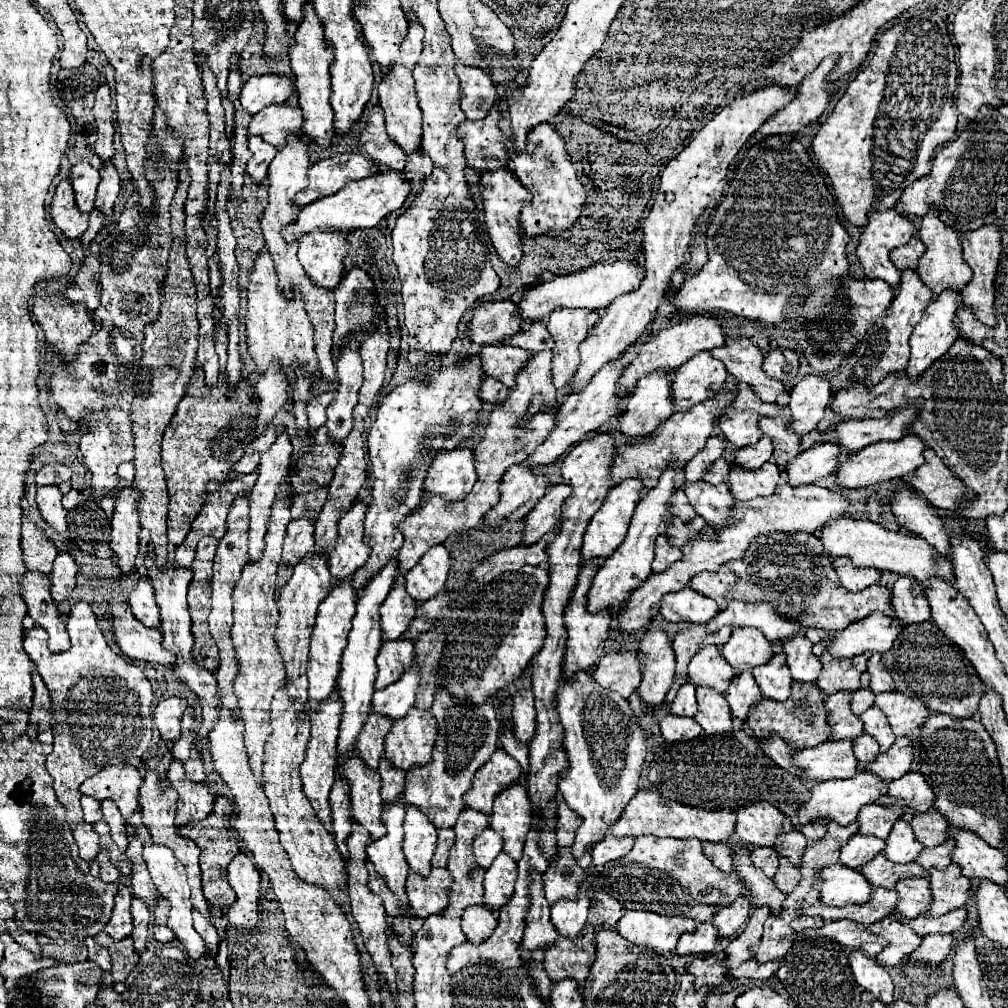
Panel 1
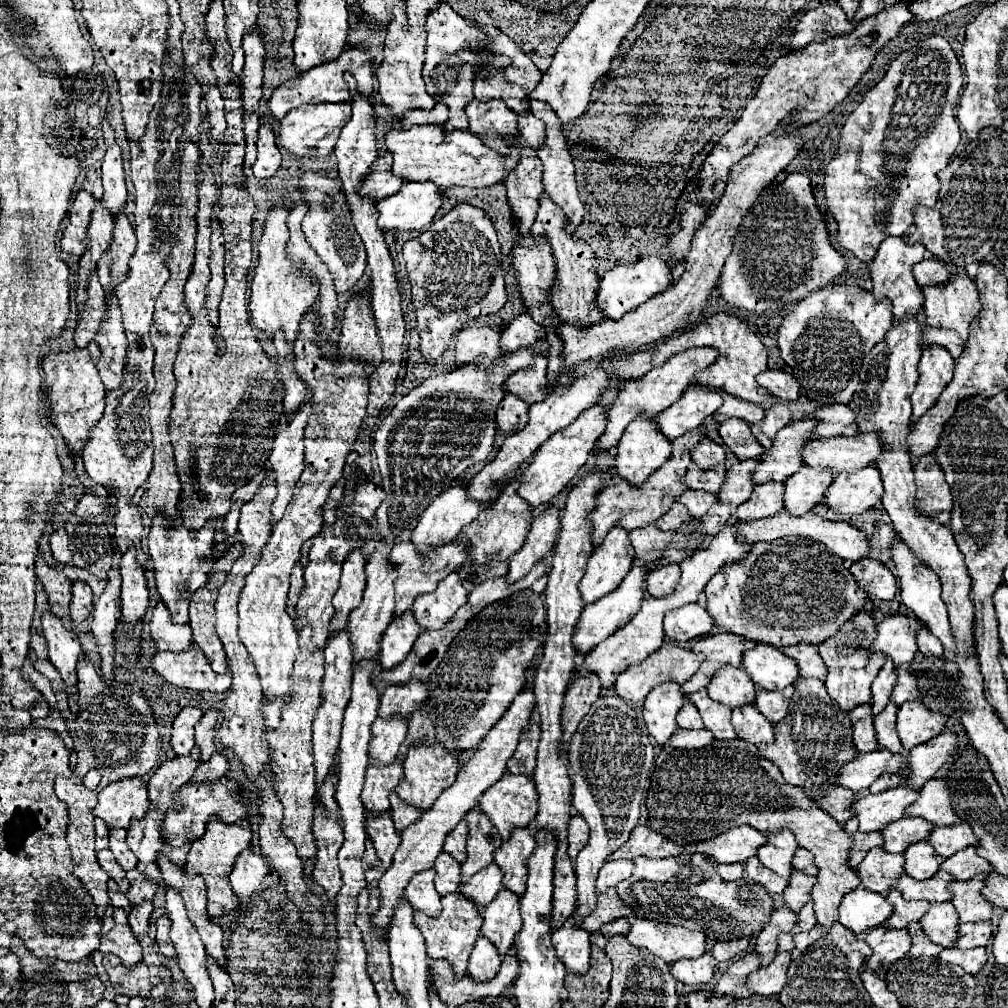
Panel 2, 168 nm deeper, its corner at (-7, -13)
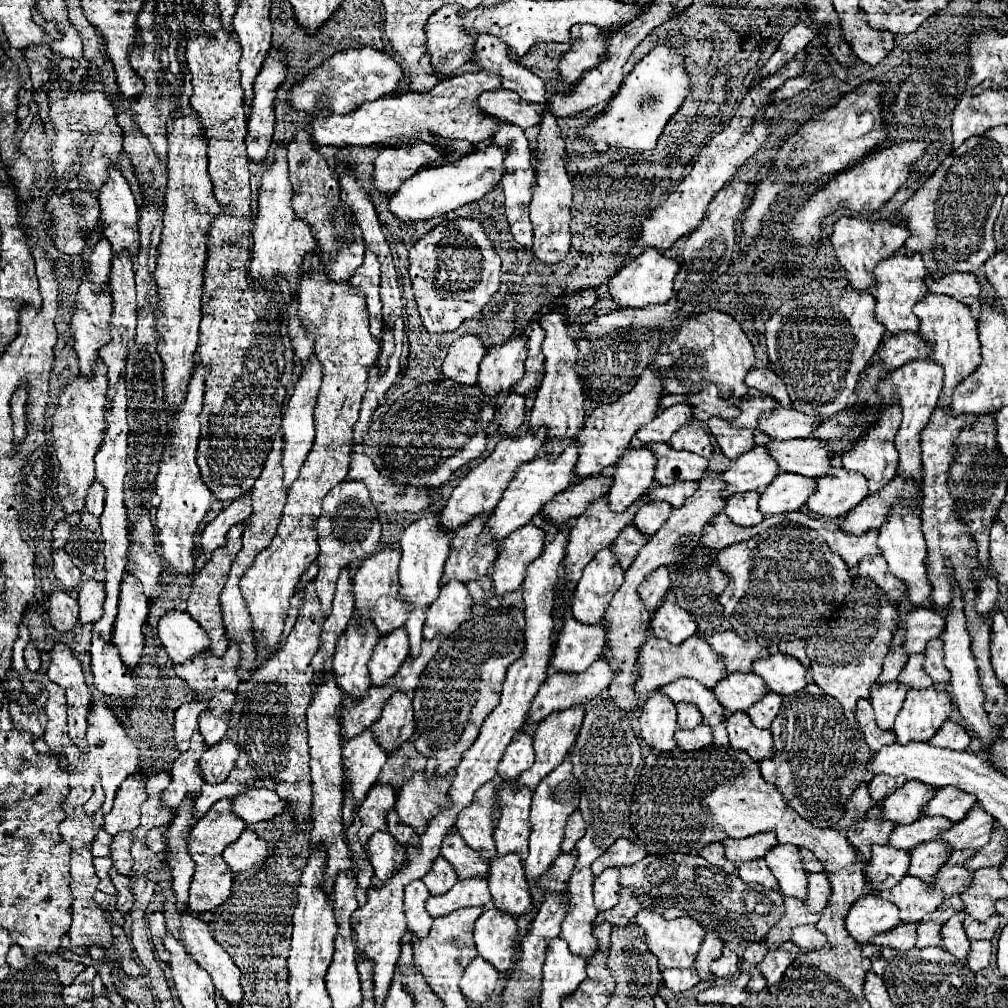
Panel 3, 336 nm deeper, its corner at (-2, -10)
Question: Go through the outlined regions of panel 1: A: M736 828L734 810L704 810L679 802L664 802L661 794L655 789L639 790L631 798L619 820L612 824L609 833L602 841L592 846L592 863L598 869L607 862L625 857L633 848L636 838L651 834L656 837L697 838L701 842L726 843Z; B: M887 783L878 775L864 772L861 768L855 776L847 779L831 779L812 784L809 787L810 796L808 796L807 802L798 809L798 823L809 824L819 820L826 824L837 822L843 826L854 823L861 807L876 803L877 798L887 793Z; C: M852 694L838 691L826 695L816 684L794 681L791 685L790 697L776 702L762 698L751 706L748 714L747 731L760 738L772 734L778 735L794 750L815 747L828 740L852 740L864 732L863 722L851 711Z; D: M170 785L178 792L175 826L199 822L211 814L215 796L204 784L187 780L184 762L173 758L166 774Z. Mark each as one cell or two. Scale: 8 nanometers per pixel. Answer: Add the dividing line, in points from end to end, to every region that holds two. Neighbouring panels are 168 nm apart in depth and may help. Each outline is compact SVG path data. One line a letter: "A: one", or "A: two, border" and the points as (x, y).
A: two, border (609, 833), (615, 836), (632, 835), (635, 838)
B: one
C: two, border (826, 695), (823, 698), (823, 706), (830, 729), (830, 739)
D: one

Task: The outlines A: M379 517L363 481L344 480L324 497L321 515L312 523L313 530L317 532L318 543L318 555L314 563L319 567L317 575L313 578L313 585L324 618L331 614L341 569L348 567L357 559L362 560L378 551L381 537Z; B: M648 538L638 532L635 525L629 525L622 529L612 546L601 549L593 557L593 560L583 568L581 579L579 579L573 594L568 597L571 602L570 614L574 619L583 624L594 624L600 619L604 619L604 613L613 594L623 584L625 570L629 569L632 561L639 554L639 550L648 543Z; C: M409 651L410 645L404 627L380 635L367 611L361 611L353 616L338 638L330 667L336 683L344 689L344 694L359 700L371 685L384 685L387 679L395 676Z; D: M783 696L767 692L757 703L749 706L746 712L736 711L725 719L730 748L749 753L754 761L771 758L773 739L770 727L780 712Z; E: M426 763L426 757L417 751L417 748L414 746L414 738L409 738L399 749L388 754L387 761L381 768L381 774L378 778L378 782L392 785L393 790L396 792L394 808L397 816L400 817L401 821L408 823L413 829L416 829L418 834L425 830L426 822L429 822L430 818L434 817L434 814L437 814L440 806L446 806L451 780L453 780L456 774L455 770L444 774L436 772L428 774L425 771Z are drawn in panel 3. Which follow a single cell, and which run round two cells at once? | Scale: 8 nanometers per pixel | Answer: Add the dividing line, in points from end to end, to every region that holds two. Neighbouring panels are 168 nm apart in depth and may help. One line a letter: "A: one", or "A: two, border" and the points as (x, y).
A: one
B: two, border (612, 546), (611, 550), (618, 564), (624, 570)
C: two, border (380, 635), (374, 644), (367, 664), (372, 684)
D: two, border (746, 712), (754, 724), (769, 730)
E: two, border (424, 770), (415, 772), (397, 792)

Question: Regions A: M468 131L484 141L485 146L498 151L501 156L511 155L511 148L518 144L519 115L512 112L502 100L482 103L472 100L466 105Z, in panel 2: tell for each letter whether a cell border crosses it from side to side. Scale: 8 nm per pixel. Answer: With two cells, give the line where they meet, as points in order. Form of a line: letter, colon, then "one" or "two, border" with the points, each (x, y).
A: one

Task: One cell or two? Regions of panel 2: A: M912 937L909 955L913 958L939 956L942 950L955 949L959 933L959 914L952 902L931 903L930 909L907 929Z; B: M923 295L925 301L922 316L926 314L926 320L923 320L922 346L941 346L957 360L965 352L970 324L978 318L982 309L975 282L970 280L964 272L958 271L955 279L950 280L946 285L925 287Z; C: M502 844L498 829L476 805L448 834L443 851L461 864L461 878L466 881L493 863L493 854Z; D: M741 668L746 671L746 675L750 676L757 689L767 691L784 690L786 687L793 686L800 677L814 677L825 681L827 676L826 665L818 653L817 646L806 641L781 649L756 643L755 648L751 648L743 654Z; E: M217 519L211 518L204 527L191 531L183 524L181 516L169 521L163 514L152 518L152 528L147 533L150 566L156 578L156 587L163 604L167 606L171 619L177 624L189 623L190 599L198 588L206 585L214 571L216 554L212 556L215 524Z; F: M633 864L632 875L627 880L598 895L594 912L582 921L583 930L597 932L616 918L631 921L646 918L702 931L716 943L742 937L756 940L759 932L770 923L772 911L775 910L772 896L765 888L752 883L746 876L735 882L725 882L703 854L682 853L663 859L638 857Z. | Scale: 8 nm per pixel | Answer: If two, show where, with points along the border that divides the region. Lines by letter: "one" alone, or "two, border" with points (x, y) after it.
A: two, border (920, 921), (921, 930), (944, 949)
B: two, border (923, 324), (953, 329), (964, 345)
C: two, border (465, 819), (468, 830), (465, 845), (466, 858), (462, 864)
D: two, border (780, 650), (794, 661), (800, 676)
E: one
F: two, border (615, 887), (617, 895), (632, 910), (635, 917)

